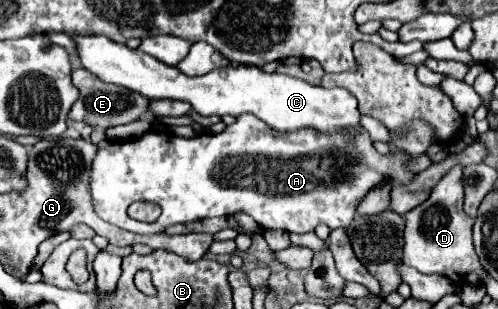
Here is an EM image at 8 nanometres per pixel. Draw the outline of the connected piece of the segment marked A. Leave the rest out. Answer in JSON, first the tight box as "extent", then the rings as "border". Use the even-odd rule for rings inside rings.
{"extent":[90,114,416,234],"border":[[[242,114],[220,134],[202,132],[194,138],[180,138],[168,132],[150,130],[136,140],[112,142],[106,148],[100,148],[92,160],[90,188],[94,212],[104,222],[110,222],[134,234],[158,234],[172,224],[188,224],[174,220],[204,220],[214,216],[232,216],[236,212],[246,212],[264,230],[302,234],[312,232],[318,224],[326,224],[330,230],[348,228],[358,204],[372,188],[388,180],[394,186],[406,186],[414,180],[416,172],[408,168],[408,162],[410,154],[404,150],[388,154],[376,152],[368,132],[362,126],[342,128],[332,134],[316,128],[298,128],[282,132],[274,130],[254,114]],[[138,200],[158,204],[162,208],[160,218],[152,224],[132,220],[126,214],[126,210],[132,202]]]}

